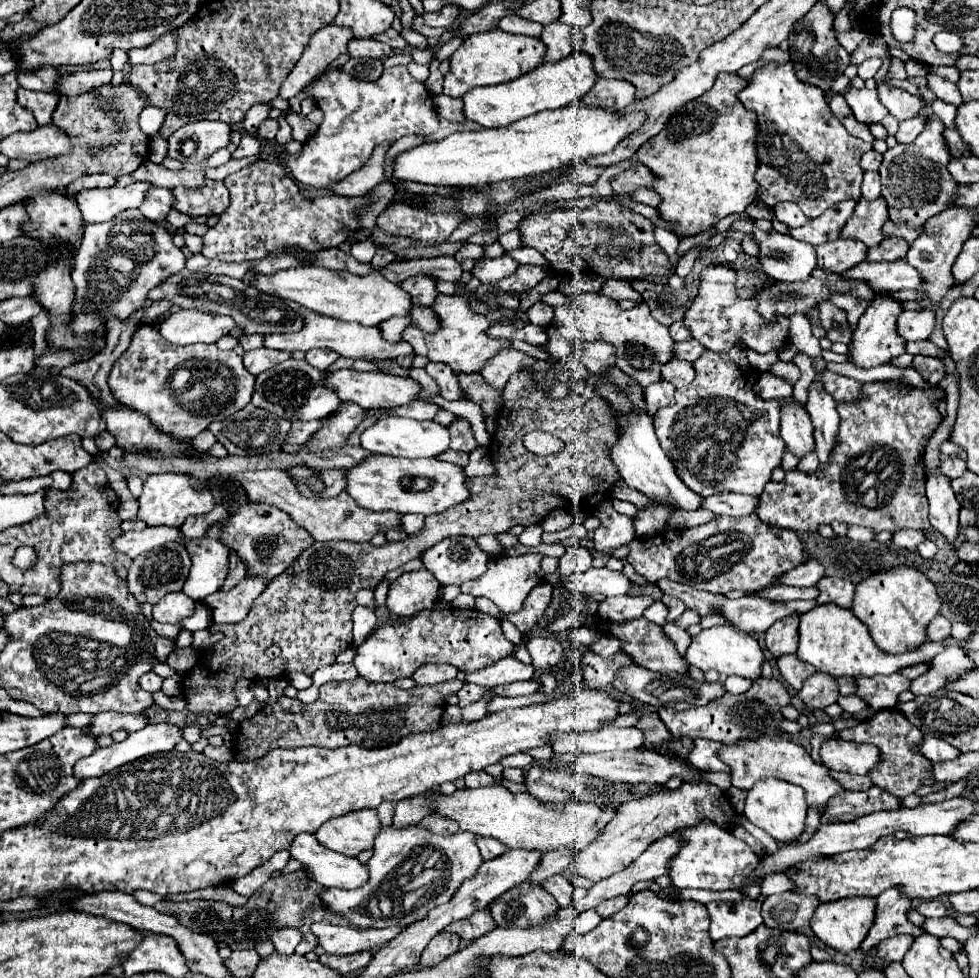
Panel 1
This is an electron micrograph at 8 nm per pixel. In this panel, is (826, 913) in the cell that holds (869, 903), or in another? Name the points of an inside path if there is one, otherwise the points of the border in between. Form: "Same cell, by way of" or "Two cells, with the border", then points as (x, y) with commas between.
Same cell, by way of (848, 913)

